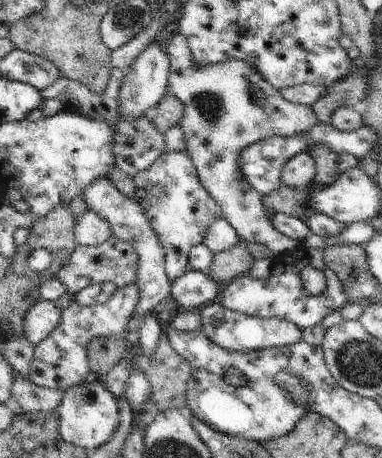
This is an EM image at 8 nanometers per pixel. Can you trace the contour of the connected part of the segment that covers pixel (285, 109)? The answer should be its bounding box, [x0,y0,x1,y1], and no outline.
[164,33,319,258]

